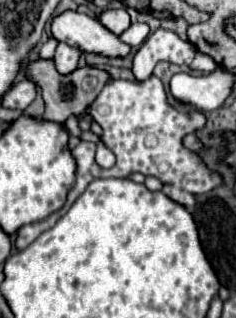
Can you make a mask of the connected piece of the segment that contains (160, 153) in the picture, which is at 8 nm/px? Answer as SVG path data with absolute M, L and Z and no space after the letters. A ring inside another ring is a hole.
M156 30L154 34L150 34L146 38L146 42L140 46L140 50L134 54L134 60L132 60L132 64L134 64L132 70L140 84L128 82L128 80L110 80L106 84L106 88L102 90L102 94L92 104L92 116L102 126L102 130L104 130L102 140L116 154L116 164L110 170L98 168L98 164L94 162L96 144L80 140L80 144L72 150L76 164L78 164L76 184L70 190L64 208L54 212L44 222L22 226L22 230L18 230L18 234L16 234L18 250L24 250L26 246L30 246L30 242L34 242L34 238L38 238L38 234L42 234L42 230L50 230L50 226L54 226L54 222L58 222L58 218L62 214L66 214L66 210L70 210L70 206L80 198L80 194L86 190L86 186L94 178L126 178L132 172L142 172L144 176L156 176L160 182L180 186L182 190L192 192L192 194L210 192L214 186L220 184L220 176L212 176L208 172L208 168L202 164L202 160L194 152L190 152L188 148L182 146L182 138L186 134L202 128L206 118L198 110L192 114L182 114L182 112L174 110L166 102L162 82L158 82L158 78L154 78L150 72L150 66L156 66L162 60L178 65L190 65L194 56L196 56L194 46L190 48L190 42L180 40L174 32ZM186 50L190 50L190 54L186 54Z

